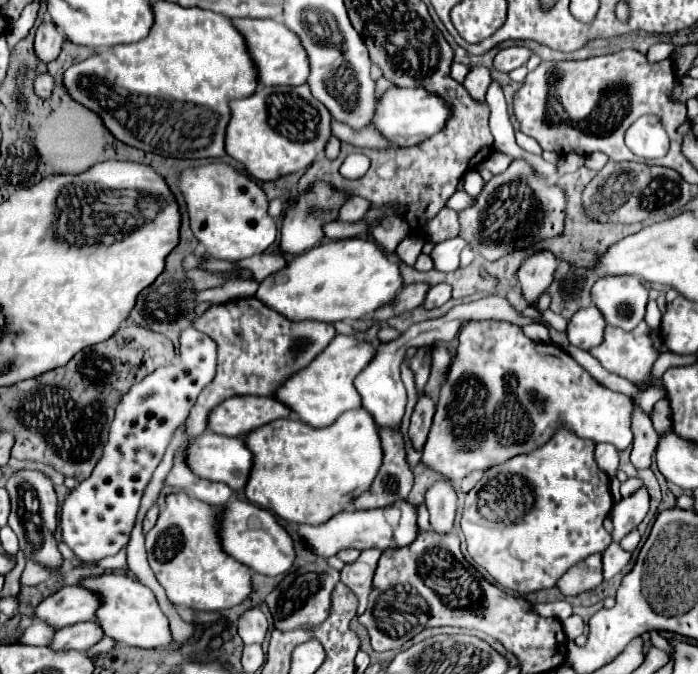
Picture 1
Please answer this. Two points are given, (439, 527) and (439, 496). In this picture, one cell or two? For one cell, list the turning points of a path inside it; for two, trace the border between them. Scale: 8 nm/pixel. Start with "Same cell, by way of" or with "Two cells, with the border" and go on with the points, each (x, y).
Same cell, by way of (435, 512)

